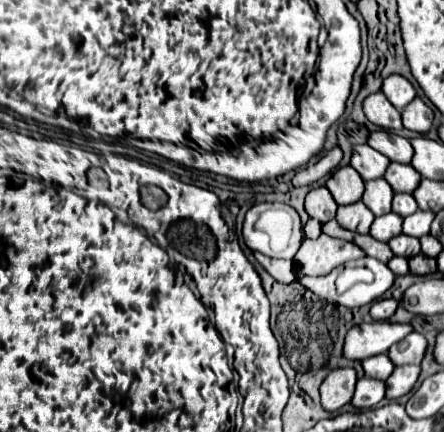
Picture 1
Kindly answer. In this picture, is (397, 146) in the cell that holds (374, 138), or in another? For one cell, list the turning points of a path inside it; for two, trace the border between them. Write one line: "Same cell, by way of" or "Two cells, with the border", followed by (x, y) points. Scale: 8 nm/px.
Same cell, by way of (386, 145)

